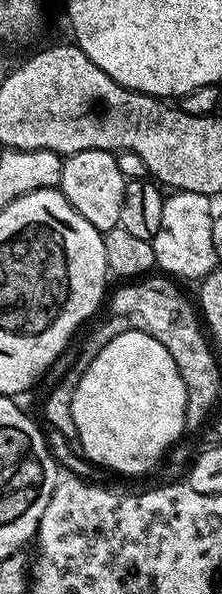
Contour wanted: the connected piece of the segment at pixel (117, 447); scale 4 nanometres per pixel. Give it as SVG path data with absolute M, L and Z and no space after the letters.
M123 331L120 336L114 337L89 364L82 374L81 381L77 381L77 389L73 389L73 401L71 408L73 409L73 425L77 425L77 444L78 450L81 449L95 463L100 463L103 467L108 467L111 471L120 471L123 475L143 475L182 435L185 435L187 422L185 421L185 401L187 394L185 393L185 381L181 377L181 373L177 369L177 361L173 361L173 357L169 357L169 349L165 349L165 345L161 345L161 341L157 341L157 337L149 337L149 333L144 331Z

